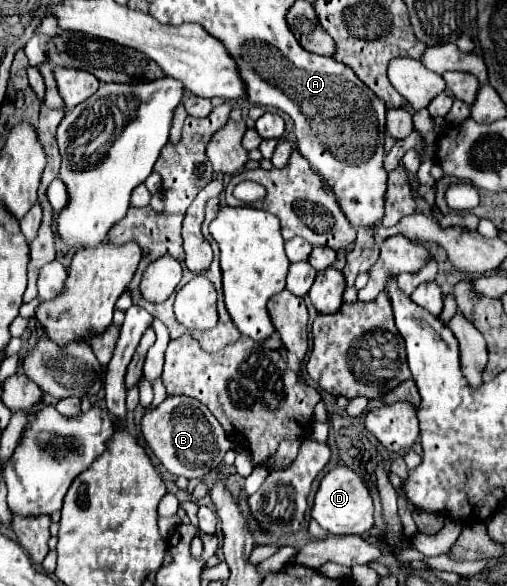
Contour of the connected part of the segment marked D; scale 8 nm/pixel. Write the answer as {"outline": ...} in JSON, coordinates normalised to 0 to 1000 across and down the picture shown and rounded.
{"outline":[[[663,794],[651,800],[635,821],[631,831],[619,845],[619,862],[611,879],[627,889],[635,903],[643,903],[655,913],[718,913],[734,903],[734,875],[738,875],[738,858],[726,838],[726,828],[718,817],[698,807],[694,800],[679,794]]]}

